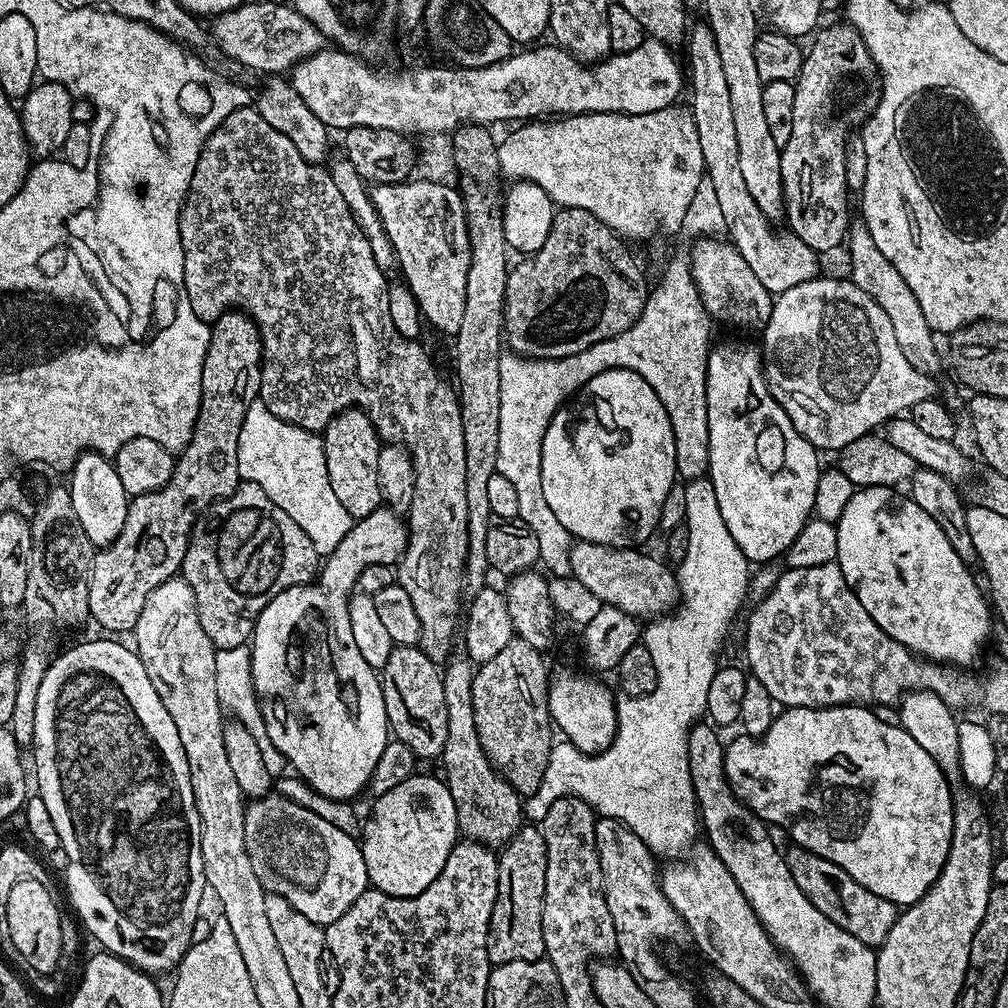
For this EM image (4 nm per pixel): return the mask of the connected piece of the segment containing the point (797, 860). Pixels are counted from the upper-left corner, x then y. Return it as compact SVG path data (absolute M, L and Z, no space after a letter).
M799 846L789 849L786 852L788 869L794 882L798 882L798 890L802 890L802 894L806 894L806 898L810 898L810 902L814 902L814 906L818 906L818 910L830 918L830 922L842 926L846 934L854 934L858 942L866 942L871 948L879 949L896 922L897 905L886 898L878 898L878 894L870 894L870 890L854 882L854 878L850 878L842 866Z

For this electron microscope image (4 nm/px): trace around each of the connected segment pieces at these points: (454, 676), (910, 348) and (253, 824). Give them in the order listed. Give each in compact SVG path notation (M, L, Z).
M456 654L443 669L446 690L446 746L442 763L443 779L454 798L456 826L461 837L486 844L496 850L508 843L522 827L520 803L522 797L502 779L496 767L486 758L478 730L474 726L474 702L472 701L472 677L474 665L467 655Z
M856 218L851 221L848 234L846 237L846 249L848 248L848 268L850 279L853 284L858 286L874 302L882 308L883 313L890 318L890 323L894 326L895 337L906 354L906 359L910 366L914 366L920 372L927 374L936 374L942 364L942 352L936 349L934 333L932 327L926 322L926 314L922 314L922 306L918 306L918 298L906 286L906 278L894 270L894 266L889 262L882 250L874 246L874 238L870 238L870 230L865 226L863 219Z
M279 794L258 796L245 807L244 841L246 842L246 854L250 854L250 866L254 866L254 874L258 874L260 885L264 888L265 893L286 898L286 902L288 902L290 906L294 906L294 910L298 910L298 914L310 918L310 922L314 922L315 924L327 926L334 923L338 918L342 918L342 914L346 914L346 910L350 910L350 906L354 906L354 902L357 898L370 887L368 875L366 874L366 858L360 849L360 840L357 839L357 837L352 837L346 829L339 828L336 822L333 822L329 817L314 814L310 810L306 810L302 806L290 802L285 796Z

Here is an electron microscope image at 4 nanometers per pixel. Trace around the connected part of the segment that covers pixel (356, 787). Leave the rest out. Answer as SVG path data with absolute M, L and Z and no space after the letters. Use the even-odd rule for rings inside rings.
M387 506L374 510L374 514L366 514L359 517L353 523L352 529L346 534L346 538L342 538L342 542L338 542L336 549L323 561L315 581L310 584L296 584L292 588L282 590L282 594L278 594L264 607L262 614L256 620L256 629L252 631L250 641L252 649L252 677L254 678L256 697L260 700L262 718L266 722L266 734L270 738L272 745L284 755L285 761L290 765L290 768L292 764L293 769L291 768L291 771L299 779L303 780L309 788L313 788L319 796L324 796L327 800L345 802L344 800L358 795L360 791L363 793L368 787L368 781L371 780L374 770L378 766L378 758L382 758L382 750L386 750L386 746L390 742L386 702L382 694L382 686L380 685L381 677L378 675L377 669L370 667L366 662L366 658L362 658L362 654L358 651L358 646L354 642L354 630L350 630L348 597L352 595L358 578L362 574L362 570L366 570L366 566L378 566L379 564L395 565L399 561L400 557L404 555L405 546L408 545L408 534L409 531L405 521L402 519L401 513L393 512Z

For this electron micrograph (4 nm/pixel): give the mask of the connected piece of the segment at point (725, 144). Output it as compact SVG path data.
M693 23L686 36L686 45L688 44L688 64L686 60L686 76L690 81L690 92L692 88L692 104L690 111L694 122L697 124L699 145L702 146L702 156L705 159L706 176L715 187L716 197L719 199L719 206L722 209L722 215L725 218L725 233L727 239L746 258L746 266L754 270L758 277L758 282L766 286L766 290L773 294L779 294L802 282L810 282L821 275L820 269L821 257L802 238L798 238L790 230L784 232L775 232L773 221L758 210L758 204L754 198L750 198L750 190L746 190L746 182L742 179L742 169L738 163L738 137L734 130L734 114L730 103L730 89L726 83L726 74L722 70L722 57L718 54L718 42L714 42L714 34L708 28L707 23Z

